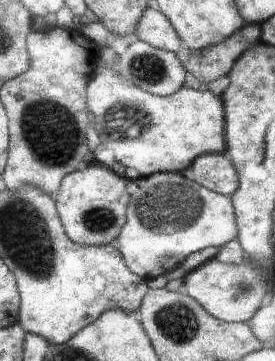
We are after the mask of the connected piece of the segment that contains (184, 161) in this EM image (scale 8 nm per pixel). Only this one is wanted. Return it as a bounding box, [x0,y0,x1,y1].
[87,48,226,176]

